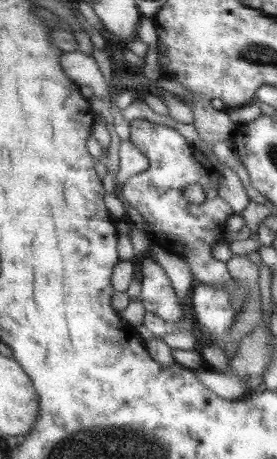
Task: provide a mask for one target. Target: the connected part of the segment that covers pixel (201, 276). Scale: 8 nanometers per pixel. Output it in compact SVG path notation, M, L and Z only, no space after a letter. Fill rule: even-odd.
M137 118L128 122L128 128L129 140L148 158L148 168L128 177L121 185L123 202L140 213L153 245L178 255L187 263L196 283L225 286L232 282L224 262L214 260L211 254L212 244L224 240L224 222L233 213L229 204L218 196L218 174L214 166L168 125ZM188 184L201 186L206 195L202 204L192 204L184 198L181 188Z

